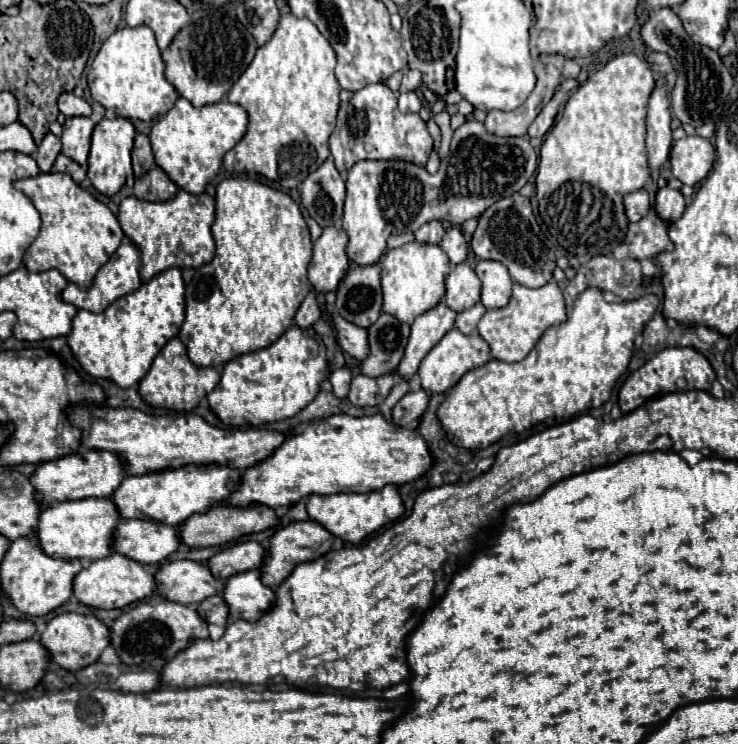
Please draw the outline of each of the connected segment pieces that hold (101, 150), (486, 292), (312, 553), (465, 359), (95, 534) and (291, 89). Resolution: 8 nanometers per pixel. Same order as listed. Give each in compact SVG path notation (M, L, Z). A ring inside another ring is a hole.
M103 118L95 126L93 138L91 138L91 154L89 154L89 170L87 170L87 176L89 176L91 184L101 194L113 196L125 184L127 172L131 170L133 138L135 138L135 128L133 128L131 120L127 120L127 118Z
M481 260L481 262L477 262L475 272L483 284L483 288L481 288L483 306L487 310L507 306L507 302L511 298L511 286L513 286L513 280L511 280L507 268L501 262Z
M305 520L305 522L291 522L283 528L279 528L271 538L269 538L269 546L265 550L265 562L261 566L261 580L265 586L273 588L279 586L279 582L283 582L283 578L287 578L287 574L291 574L291 570L301 564L301 562L309 562L315 560L323 554L327 554L331 550L333 544L333 536L317 522L313 520Z
M451 328L441 338L441 342L435 348L431 348L431 352L423 358L423 362L419 364L417 374L421 378L421 386L423 386L425 392L429 392L429 394L445 394L447 390L451 390L463 378L463 374L487 364L489 360L491 360L489 346L487 346L487 342L483 342L483 338L477 332L471 334L471 336L465 336L457 328Z
M85 498L53 504L39 514L33 536L41 550L51 558L91 558L99 560L111 554L111 538L119 522L119 512L111 498Z
M293 14L283 16L273 38L255 52L253 62L227 94L229 102L241 104L247 110L249 126L245 138L223 158L223 168L231 174L261 174L285 190L297 188L311 172L315 172L329 156L327 138L337 122L341 86L333 70L335 52L317 26L309 18L295 18Z

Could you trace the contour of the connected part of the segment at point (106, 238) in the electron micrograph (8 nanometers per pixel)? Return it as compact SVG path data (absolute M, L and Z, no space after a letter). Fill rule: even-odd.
M47 172L33 178L17 180L15 188L29 196L43 220L39 236L23 256L25 268L29 272L57 268L69 282L81 286L83 290L91 286L97 270L113 256L113 252L125 238L113 212L89 190L75 184L69 174L61 172Z

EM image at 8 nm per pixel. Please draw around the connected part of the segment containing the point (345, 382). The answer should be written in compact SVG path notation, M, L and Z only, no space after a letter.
M337 368L333 370L333 374L329 376L329 382L333 386L333 394L337 398L347 398L349 394L349 382L351 382L351 372L347 368Z

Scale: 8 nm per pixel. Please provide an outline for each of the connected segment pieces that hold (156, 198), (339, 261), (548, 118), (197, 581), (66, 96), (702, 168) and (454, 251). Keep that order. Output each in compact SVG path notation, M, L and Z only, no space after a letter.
M155 166L143 178L139 178L133 186L133 196L145 202L167 202L171 200L179 188L167 178L167 174Z
M329 226L313 244L313 258L309 264L309 282L315 292L335 292L347 274L349 260L345 254L347 234L343 228Z
M565 80L563 84L561 84L561 88L555 92L555 96L549 100L549 104L541 110L541 114L533 120L533 124L531 124L531 128L529 128L529 136L533 138L543 138L547 132L549 132L549 128L553 126L553 120L555 120L555 114L557 114L557 110L559 110L559 106L561 106L561 100L565 98L565 94L569 92L569 90L573 90L573 88L577 88L577 80Z
M175 560L161 564L155 572L155 590L169 602L199 604L203 598L223 590L223 582L215 580L207 566L191 560Z
M63 92L59 96L59 110L67 118L71 118L71 116L91 116L91 106L83 98L77 98L73 92Z
M685 136L673 142L669 156L671 172L683 184L695 186L709 174L713 158L715 158L715 148L707 138Z
M453 226L445 232L443 240L441 240L441 250L447 254L451 266L457 266L461 262L465 262L467 258L467 242L461 234L459 226Z

